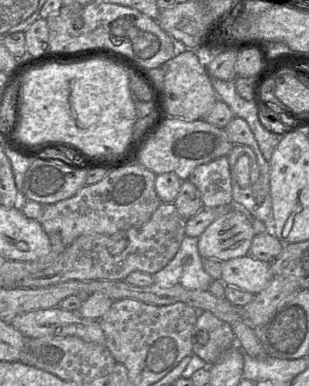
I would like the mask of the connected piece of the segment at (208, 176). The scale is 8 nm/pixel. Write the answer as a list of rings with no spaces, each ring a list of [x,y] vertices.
[[[228,156],[197,166],[187,180],[199,190],[203,208],[229,206],[233,203]]]

